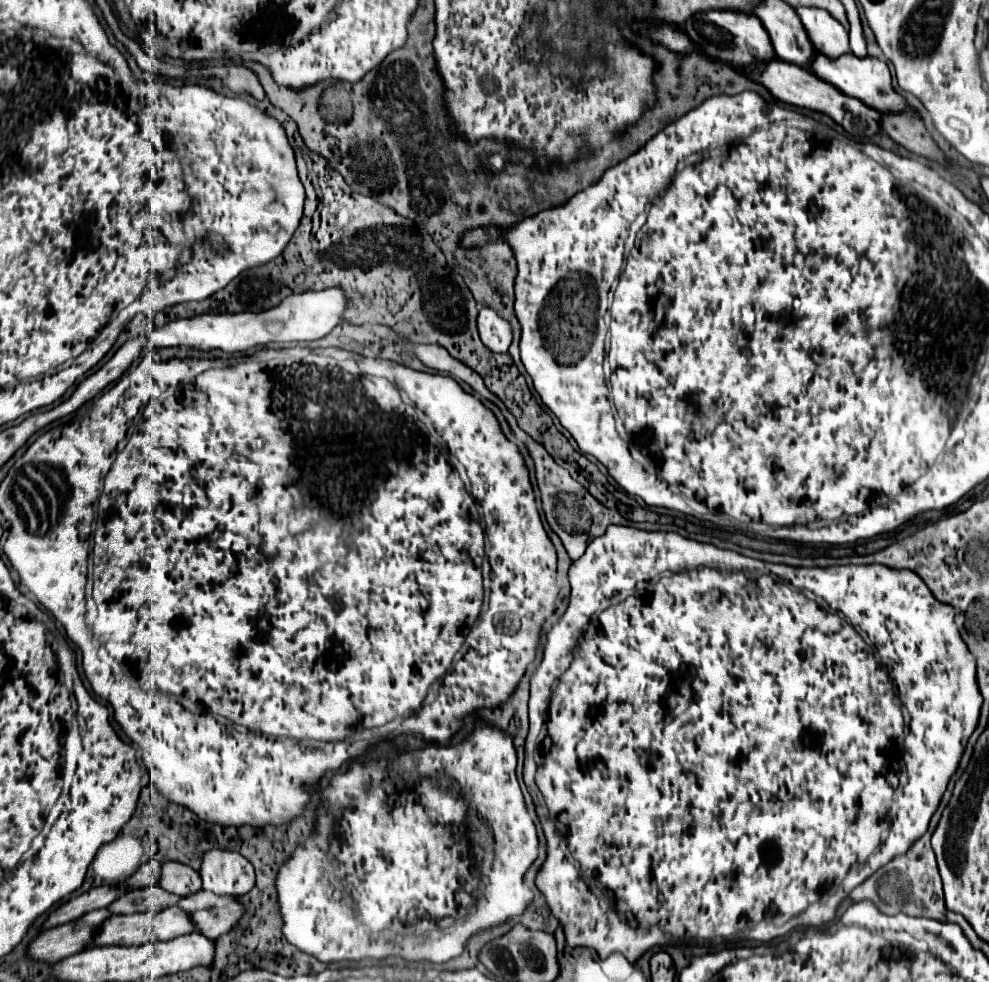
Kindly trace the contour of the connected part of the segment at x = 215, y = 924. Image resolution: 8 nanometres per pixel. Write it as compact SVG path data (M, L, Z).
M198 890L196 894L186 896L180 902L180 908L192 912L198 932L214 938L228 934L244 916L244 906L238 902L238 896L218 896L208 890Z

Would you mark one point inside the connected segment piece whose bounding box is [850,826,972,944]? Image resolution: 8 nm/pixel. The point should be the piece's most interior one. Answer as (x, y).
(910, 884)

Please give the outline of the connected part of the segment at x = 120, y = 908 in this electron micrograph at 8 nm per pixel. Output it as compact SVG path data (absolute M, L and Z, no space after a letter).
M152 886L152 888L138 888L138 890L128 890L124 896L114 900L108 910L116 914L134 914L134 912L146 912L146 914L158 914L164 908L170 908L178 904L182 896L176 896L162 886Z

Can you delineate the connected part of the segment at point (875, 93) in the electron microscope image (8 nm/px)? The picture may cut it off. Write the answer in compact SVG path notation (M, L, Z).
M820 54L816 56L816 60L812 62L810 70L820 76L822 80L828 80L830 84L836 84L836 88L840 88L844 94L848 96L856 96L858 100L862 100L866 106L872 106L884 114L892 114L892 112L910 112L910 106L908 102L904 100L902 94L898 94L894 88L892 88L892 76L890 76L890 70L888 70L888 64L878 60L878 58L872 58L872 56L864 56L864 58L858 58L854 54L844 54L836 60Z

